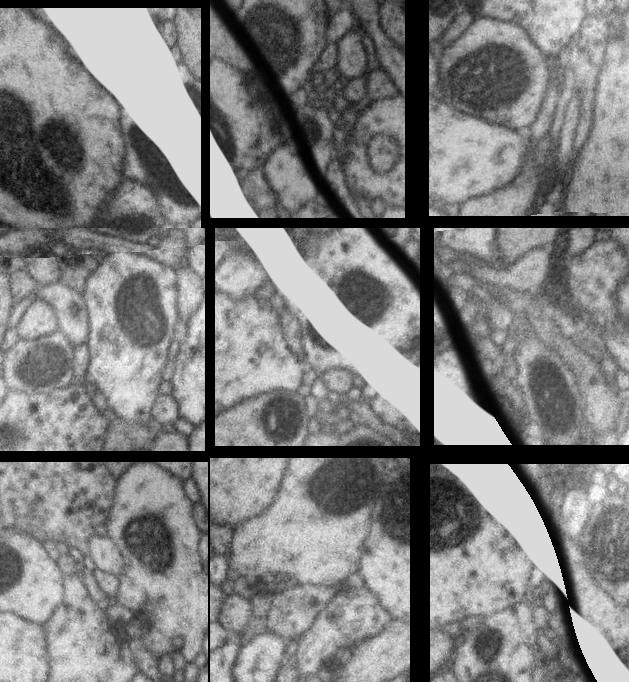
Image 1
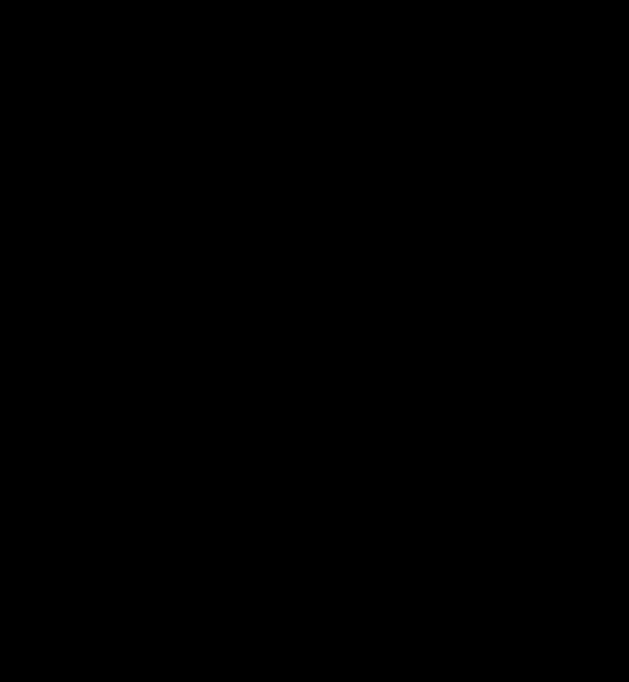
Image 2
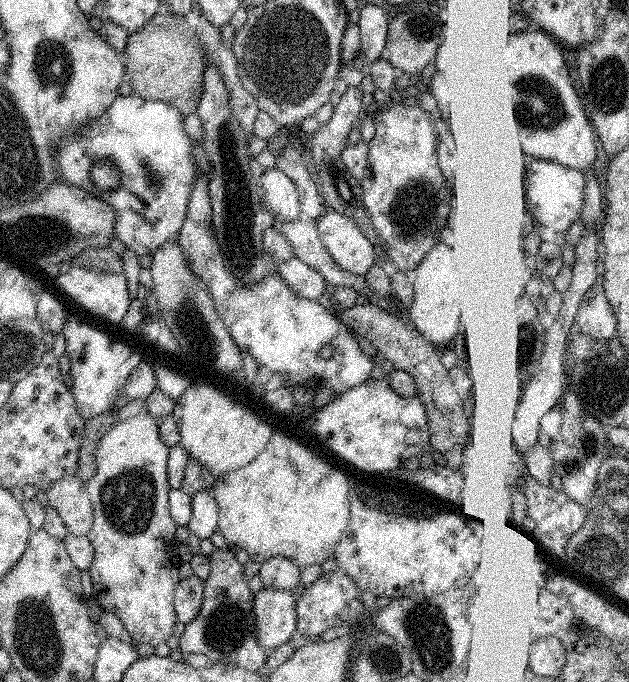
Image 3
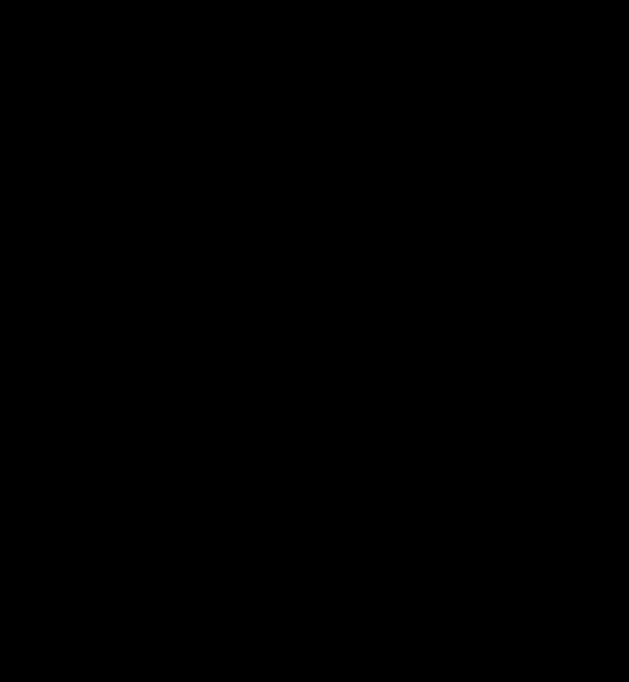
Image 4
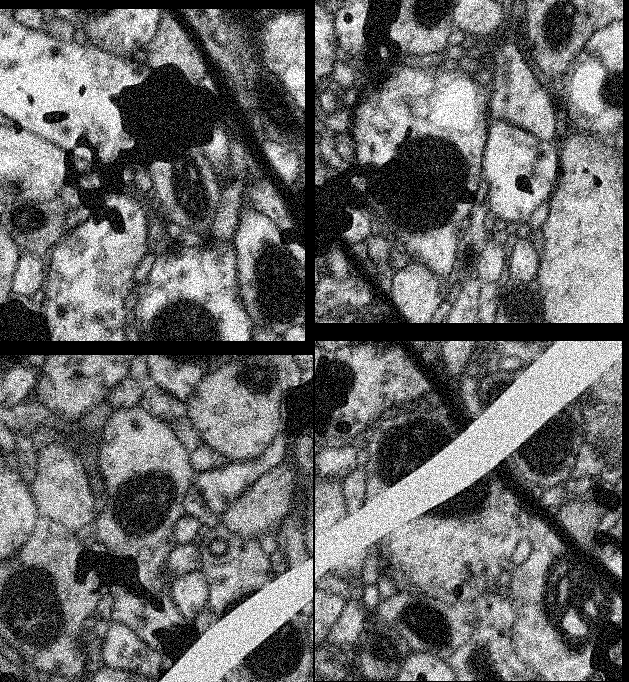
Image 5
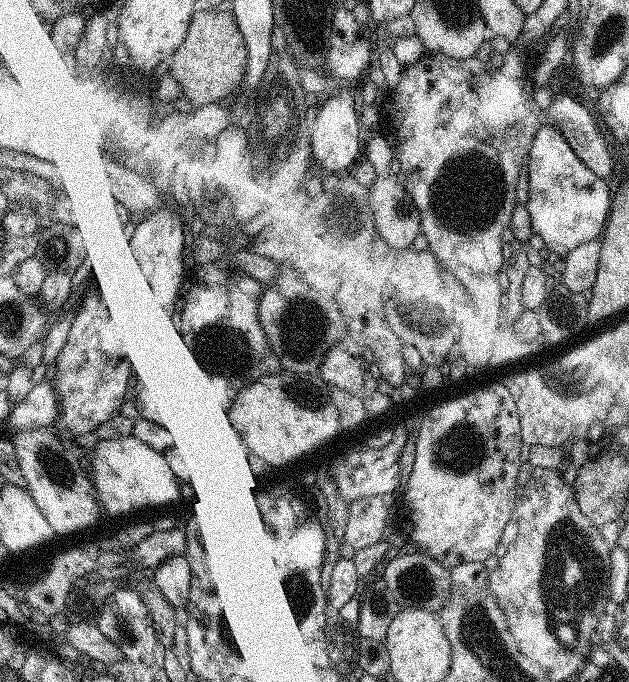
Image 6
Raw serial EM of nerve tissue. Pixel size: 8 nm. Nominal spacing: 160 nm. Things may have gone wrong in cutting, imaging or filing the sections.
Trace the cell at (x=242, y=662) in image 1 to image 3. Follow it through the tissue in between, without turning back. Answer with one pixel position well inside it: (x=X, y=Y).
(x=276, y=609)

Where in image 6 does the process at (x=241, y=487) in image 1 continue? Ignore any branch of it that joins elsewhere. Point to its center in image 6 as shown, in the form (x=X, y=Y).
(x=287, y=424)

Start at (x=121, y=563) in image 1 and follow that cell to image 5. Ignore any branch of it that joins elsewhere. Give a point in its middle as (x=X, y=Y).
(x=63, y=492)

